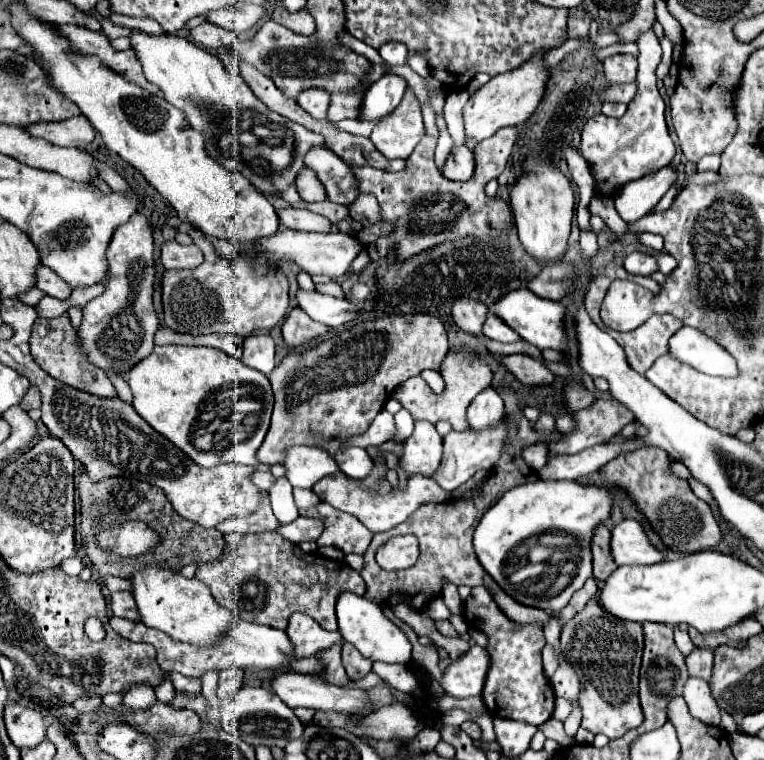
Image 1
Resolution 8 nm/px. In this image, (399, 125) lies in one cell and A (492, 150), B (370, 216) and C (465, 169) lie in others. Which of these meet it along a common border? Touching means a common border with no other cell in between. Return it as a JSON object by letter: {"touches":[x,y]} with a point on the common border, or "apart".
{"A":{"touches":[415,146]},"B":"apart","C":"apart"}

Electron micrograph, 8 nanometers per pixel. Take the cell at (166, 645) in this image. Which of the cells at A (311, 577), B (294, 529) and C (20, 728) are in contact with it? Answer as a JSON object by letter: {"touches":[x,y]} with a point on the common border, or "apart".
{"A":{"touches":[261,624]},"B":"apart","C":"apart"}

